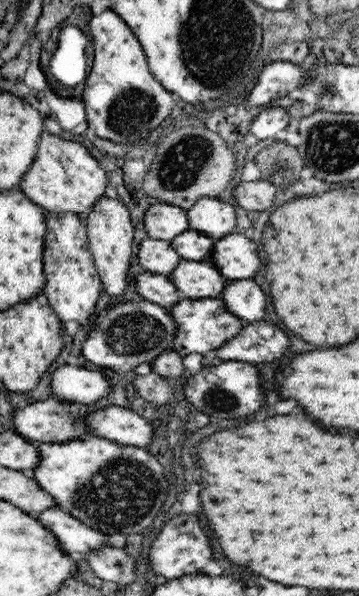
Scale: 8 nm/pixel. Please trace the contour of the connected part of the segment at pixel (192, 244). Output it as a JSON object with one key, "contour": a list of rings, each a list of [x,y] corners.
{"contour":[[[192,230],[171,240],[173,249],[185,260],[212,263],[215,240]]]}

